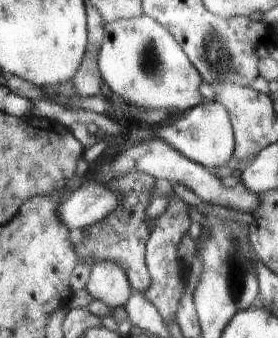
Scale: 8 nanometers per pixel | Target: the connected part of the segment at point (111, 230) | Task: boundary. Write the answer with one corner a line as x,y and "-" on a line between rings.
132,171
115,179
110,179
107,184
110,190
121,195
120,204
108,213
100,222
87,226
82,232
87,237
82,238
77,245
73,245
78,253
79,260
93,265
103,260
112,260
125,269
126,276
129,277
129,283
133,285
134,290
143,293
152,282
148,266
146,266
146,244
151,230
148,229
146,221
146,208
154,197
154,182
156,178
149,174

